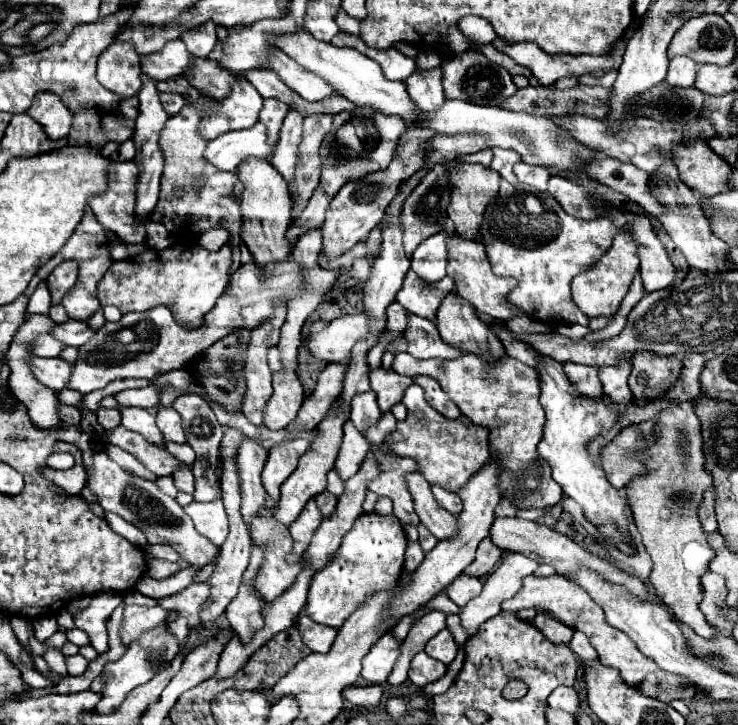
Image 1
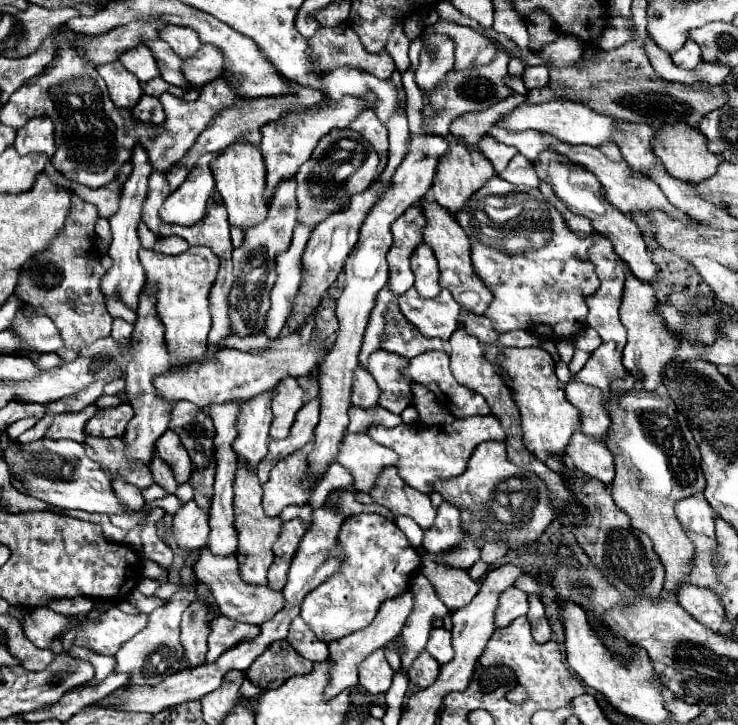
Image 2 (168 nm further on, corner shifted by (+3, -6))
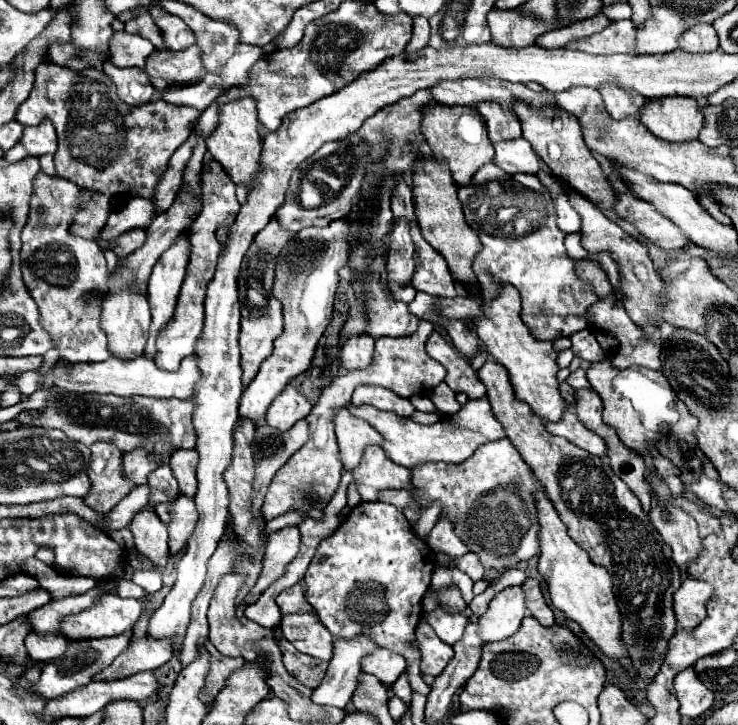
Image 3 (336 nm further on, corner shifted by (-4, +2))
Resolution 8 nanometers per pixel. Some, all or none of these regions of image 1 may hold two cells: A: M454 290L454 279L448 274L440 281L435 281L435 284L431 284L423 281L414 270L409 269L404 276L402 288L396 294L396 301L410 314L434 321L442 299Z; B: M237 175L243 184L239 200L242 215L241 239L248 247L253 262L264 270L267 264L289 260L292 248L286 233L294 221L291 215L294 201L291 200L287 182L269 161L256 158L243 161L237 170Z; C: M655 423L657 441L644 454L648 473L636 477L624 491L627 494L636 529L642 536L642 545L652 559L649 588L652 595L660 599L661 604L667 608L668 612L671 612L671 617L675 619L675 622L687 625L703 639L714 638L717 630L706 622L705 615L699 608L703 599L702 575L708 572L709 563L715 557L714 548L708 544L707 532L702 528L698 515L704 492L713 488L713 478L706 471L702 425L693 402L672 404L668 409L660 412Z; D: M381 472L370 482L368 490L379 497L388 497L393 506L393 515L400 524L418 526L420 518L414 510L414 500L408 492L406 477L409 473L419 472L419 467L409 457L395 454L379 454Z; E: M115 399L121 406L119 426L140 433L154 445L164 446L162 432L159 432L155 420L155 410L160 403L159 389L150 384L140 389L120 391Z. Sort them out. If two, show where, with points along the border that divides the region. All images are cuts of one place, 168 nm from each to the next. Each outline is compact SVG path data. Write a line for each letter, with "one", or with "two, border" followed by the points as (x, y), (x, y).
A: one
B: one
C: one
D: one
E: two, border (121, 407), (134, 405), (155, 409)

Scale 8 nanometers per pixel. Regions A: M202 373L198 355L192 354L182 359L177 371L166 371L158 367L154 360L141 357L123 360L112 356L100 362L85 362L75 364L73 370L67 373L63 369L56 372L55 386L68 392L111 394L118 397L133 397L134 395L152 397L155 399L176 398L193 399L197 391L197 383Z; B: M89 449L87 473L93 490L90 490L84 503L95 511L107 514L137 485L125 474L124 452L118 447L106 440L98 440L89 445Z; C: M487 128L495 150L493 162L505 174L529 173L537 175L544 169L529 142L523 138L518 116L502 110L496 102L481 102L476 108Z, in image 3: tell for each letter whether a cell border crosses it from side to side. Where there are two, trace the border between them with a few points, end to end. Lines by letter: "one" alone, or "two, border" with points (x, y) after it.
A: one
B: one
C: two, border (522, 138), (514, 138), (511, 141), (498, 141), (493, 144)

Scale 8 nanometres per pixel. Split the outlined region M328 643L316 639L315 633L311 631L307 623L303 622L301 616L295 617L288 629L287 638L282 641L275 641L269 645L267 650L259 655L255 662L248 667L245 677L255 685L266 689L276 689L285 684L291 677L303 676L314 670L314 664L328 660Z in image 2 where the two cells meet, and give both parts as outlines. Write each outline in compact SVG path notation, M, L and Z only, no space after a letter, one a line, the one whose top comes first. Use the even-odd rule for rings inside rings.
M301 616L295 617L291 622L285 642L288 643L300 657L313 662L313 664L328 660L328 643L316 639L315 633L311 631L307 623L303 622Z
M282 640L269 645L251 667L248 667L245 677L259 688L276 689L291 677L303 676L313 670L313 662L300 657L285 640Z

